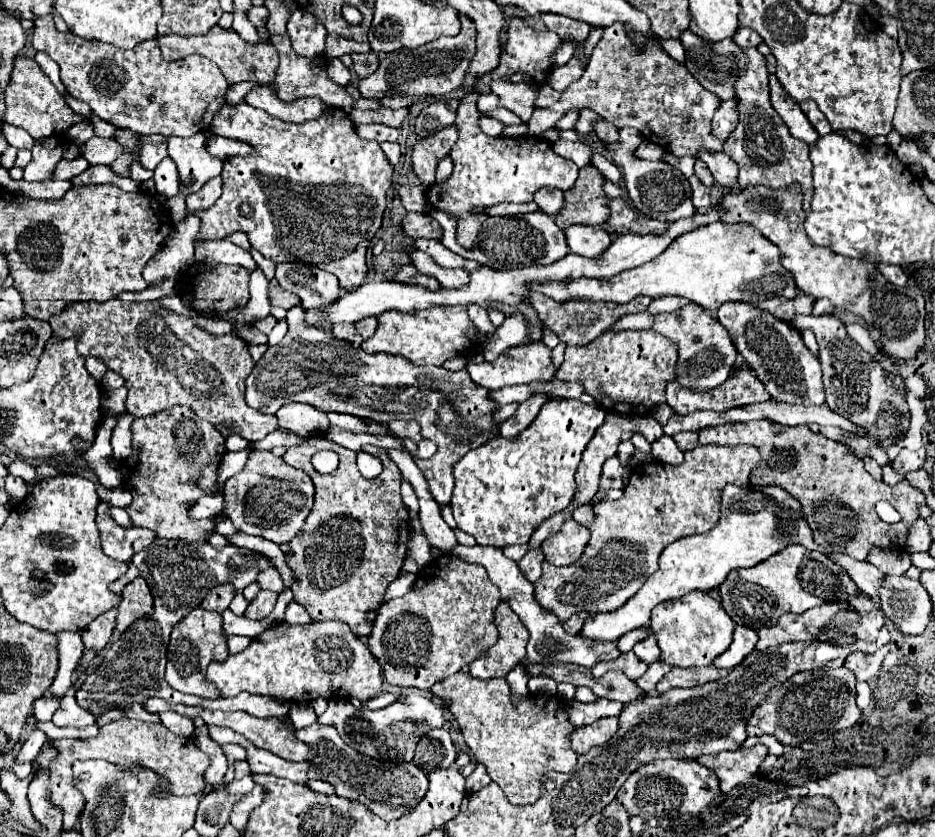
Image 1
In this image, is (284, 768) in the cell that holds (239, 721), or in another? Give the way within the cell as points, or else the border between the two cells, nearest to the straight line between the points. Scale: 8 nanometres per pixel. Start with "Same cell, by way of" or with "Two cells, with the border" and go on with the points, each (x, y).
Two cells, with the border (208, 725), (230, 728), (232, 731), (242, 734), (242, 737), (252, 742), (257, 748), (262, 748), (285, 760), (312, 761), (315, 757)

